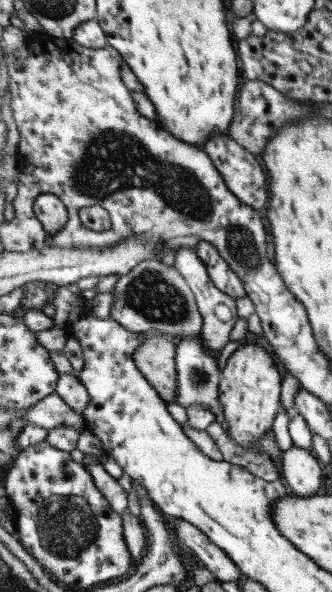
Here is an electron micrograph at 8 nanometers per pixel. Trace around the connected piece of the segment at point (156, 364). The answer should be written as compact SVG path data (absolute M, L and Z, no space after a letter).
M163 334L145 336L143 346L137 350L137 365L161 398L178 404L178 342Z

